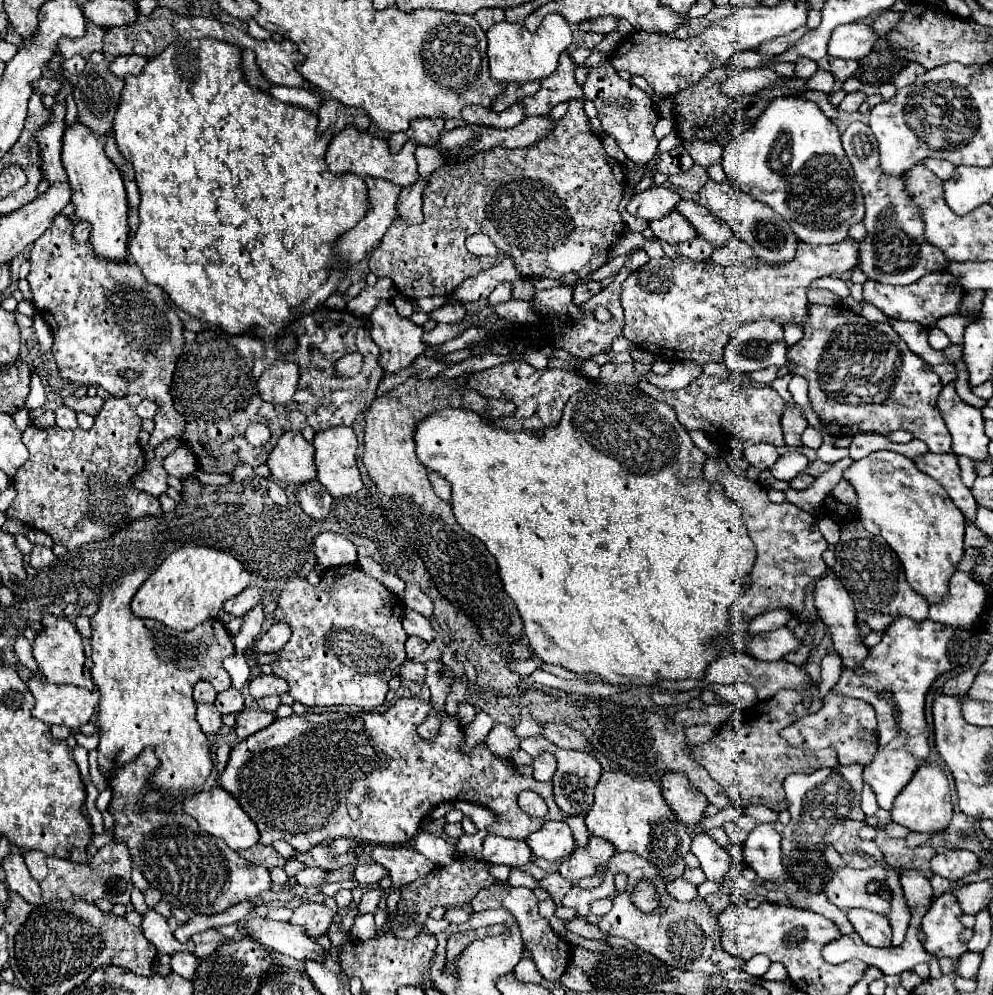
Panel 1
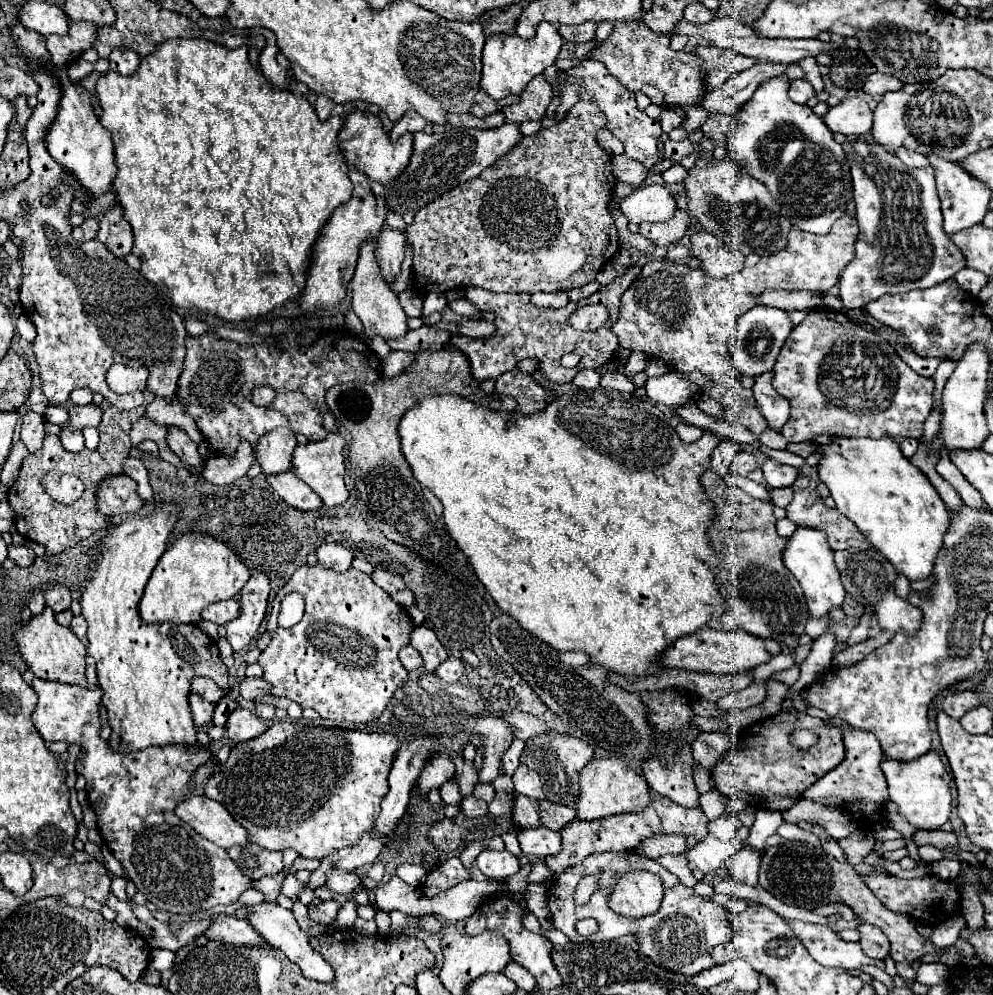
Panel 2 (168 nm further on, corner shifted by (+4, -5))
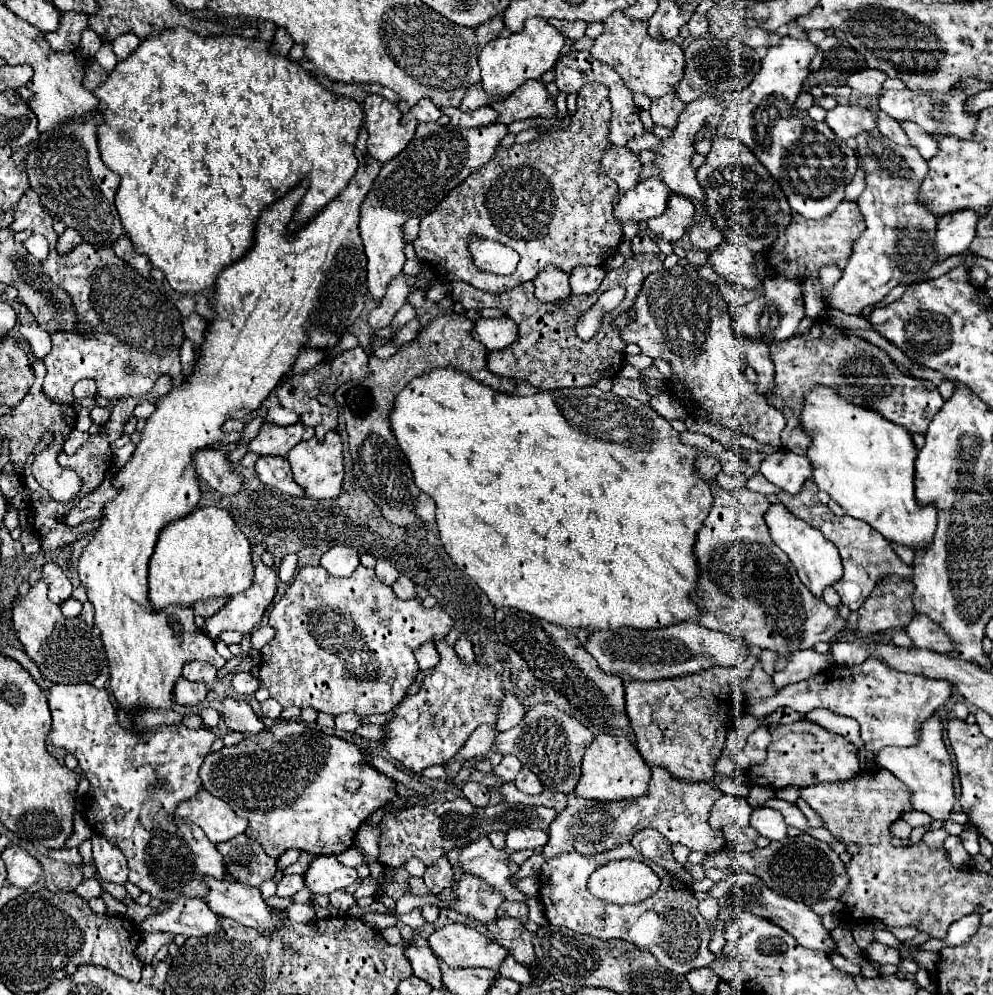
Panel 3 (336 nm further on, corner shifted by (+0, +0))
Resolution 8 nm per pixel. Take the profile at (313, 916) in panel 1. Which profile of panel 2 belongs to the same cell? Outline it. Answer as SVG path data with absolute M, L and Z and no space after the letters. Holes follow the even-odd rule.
M323 901L319 905L309 907L309 919L315 923L329 925L337 917L337 911L339 911L339 905L335 901Z

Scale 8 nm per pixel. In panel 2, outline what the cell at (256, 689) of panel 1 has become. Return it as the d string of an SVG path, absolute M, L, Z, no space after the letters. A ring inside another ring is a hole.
M245 677L239 685L239 693L243 699L257 699L257 697L263 697L267 695L271 689L271 685L265 681L265 679L249 679Z

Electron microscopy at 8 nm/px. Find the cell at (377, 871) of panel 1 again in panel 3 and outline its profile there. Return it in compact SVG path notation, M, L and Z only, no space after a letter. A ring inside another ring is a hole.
M317 856L303 874L303 880L311 894L329 896L335 890L351 886L357 880L357 872L339 864L335 856Z

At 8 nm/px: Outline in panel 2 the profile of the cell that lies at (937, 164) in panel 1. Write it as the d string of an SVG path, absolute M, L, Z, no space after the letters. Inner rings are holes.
M899 149L899 151L897 151L897 157L899 157L907 167L925 167L925 165L929 165L927 157L921 155L921 153L915 153L915 151Z

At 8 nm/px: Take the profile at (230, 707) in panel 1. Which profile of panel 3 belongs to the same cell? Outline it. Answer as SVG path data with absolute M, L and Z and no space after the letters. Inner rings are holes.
M201 708L197 714L201 716L201 720L207 728L215 728L219 722L219 712L215 708Z

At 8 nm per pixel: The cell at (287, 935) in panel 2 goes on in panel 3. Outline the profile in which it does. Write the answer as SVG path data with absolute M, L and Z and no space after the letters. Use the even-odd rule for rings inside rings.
M209 876L205 878L205 884L209 888L209 896L205 896L209 908L219 916L233 918L241 926L255 928L257 932L273 932L287 920L285 912L271 912L263 902L259 888Z

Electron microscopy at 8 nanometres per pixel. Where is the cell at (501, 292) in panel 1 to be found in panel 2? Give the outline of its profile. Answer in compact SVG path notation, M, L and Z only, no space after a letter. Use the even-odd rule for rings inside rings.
M639 265L629 267L623 275L615 277L607 287L601 287L595 295L591 295L589 299L583 299L579 303L569 303L563 309L543 309L531 303L531 295L527 293L489 293L487 289L479 289L479 287L469 287L465 289L465 297L469 301L473 301L477 307L481 307L483 311L493 311L497 317L497 333L489 339L469 339L465 335L457 335L457 333L447 333L441 331L437 327L419 327L415 331L409 331L405 337L401 339L393 339L387 341L389 347L393 349L401 349L401 351L439 351L439 349L459 349L471 365L471 373L477 381L483 379L497 379L501 373L511 371L517 367L517 361L527 359L527 357L537 357L541 361L539 371L543 371L551 381L561 383L561 381L571 381L573 375L583 369L583 367L591 367L591 369L599 369L599 365L607 363L613 359L613 353L617 351L619 343L617 337L611 333L611 323L617 321L617 311L619 311L619 299L621 295L627 291L627 287L631 285L631 281L635 279L635 275L641 271ZM589 303L601 303L611 311L609 321L597 329L597 331L580 332L569 325L569 315L575 311L575 305L589 305ZM565 353L577 353L581 357L579 367L575 369L565 369L561 365L561 357Z

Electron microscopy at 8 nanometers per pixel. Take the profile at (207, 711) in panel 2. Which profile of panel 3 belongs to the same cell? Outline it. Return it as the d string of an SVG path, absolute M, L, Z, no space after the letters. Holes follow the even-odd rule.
M181 676L181 678L175 682L173 696L175 696L175 702L181 704L181 706L197 706L199 702L205 700L205 696L207 696L207 686L201 684L201 682L189 682L189 680L185 680L185 678Z

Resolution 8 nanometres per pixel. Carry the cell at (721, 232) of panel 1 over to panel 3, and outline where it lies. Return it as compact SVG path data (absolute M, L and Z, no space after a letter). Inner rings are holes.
M725 242L707 254L709 254L709 266L723 280L731 284L739 284L747 290L755 290L761 284L761 278L755 266L755 256L749 248L733 242Z

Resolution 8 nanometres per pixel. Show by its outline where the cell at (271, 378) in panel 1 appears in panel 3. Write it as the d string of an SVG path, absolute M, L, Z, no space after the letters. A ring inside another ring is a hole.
M361 126L354 149L359 160L355 176L351 178L347 188L321 212L317 212L317 216L313 216L307 224L297 230L287 228L293 220L297 204L307 192L307 180L287 192L285 198L263 210L255 226L255 242L251 250L243 258L227 266L215 282L215 296L209 300L209 306L215 310L215 320L207 322L205 340L201 342L199 354L191 364L185 384L175 386L171 392L155 400L157 410L147 418L133 456L111 480L113 488L117 488L119 494L105 504L101 524L95 530L93 540L83 548L83 554L79 558L79 578L87 590L89 600L95 606L95 624L101 630L101 640L109 660L111 692L123 708L171 708L175 680L181 676L181 668L189 660L205 660L217 668L225 666L225 660L215 652L215 642L195 626L195 614L191 608L173 606L153 610L147 598L149 558L153 554L159 532L169 522L193 512L201 498L193 454L203 448L237 444L243 438L243 432L227 434L221 430L223 424L227 420L243 420L247 414L255 412L263 404L263 400L277 388L277 384L295 364L303 348L335 348L339 338L349 332L349 328L361 314L369 290L365 284L367 256L363 252L357 228L359 206L381 170L379 160L373 160L367 154L367 139L367 130L365 126Z

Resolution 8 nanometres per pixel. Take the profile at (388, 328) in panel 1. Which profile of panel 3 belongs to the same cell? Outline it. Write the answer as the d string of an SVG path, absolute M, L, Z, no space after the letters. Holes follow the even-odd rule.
M433 122L433 124L419 124L413 140L403 148L403 152L399 152L393 160L383 164L379 176L373 182L371 192L367 194L367 198L361 204L361 216L359 216L359 230L361 230L365 254L369 258L369 262L367 262L369 292L371 292L371 296L375 300L385 296L387 282L393 280L393 276L403 274L403 264L405 264L403 246L405 246L405 242L403 242L401 226L405 224L405 220L413 212L417 216L423 216L423 214L431 212L471 172L475 172L481 166L485 166L491 160L491 156L495 154L495 148L499 146L499 142L503 140L505 134L507 134L507 126L505 124L497 124L497 122L489 124L489 126L483 126L483 128L449 128L449 126L439 126L437 122Z

